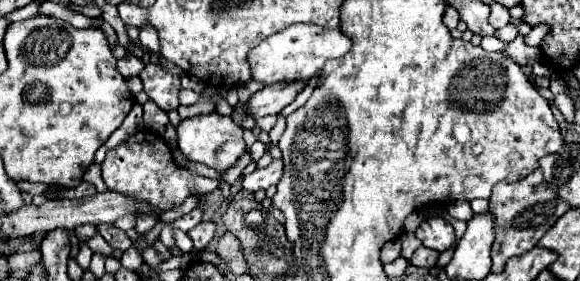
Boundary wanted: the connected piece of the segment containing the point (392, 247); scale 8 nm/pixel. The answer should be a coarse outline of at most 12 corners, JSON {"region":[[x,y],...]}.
{"region":[[392,240],[382,248],[382,262],[396,260],[402,252],[400,240]]}

